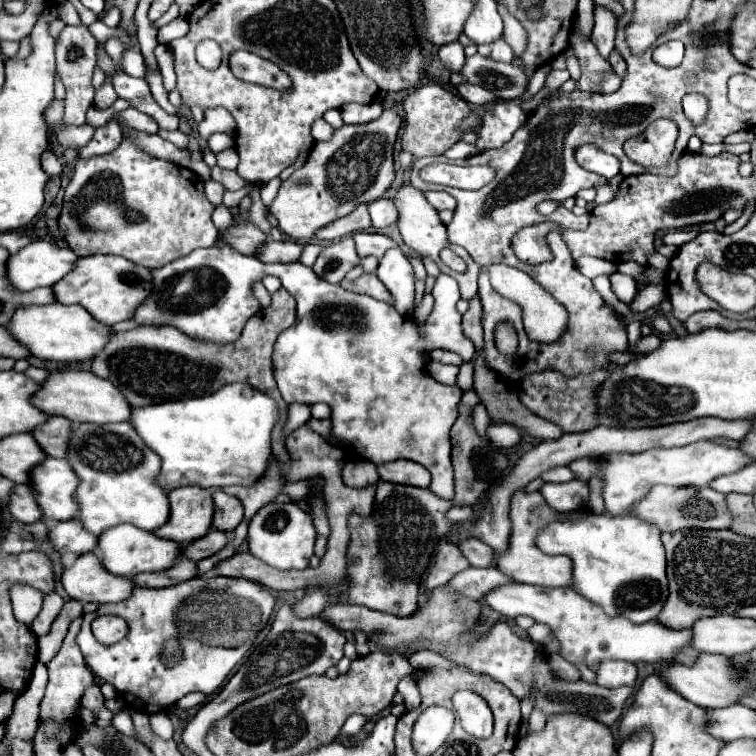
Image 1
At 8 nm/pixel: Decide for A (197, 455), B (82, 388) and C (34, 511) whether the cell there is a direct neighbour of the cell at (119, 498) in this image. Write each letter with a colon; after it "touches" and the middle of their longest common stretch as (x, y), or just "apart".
A: touches (151, 450)
B: touches (100, 424)
C: apart

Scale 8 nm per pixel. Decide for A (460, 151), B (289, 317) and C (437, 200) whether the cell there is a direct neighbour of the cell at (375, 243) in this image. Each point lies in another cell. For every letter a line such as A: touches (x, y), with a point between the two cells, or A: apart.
A: apart
B: apart
C: apart

